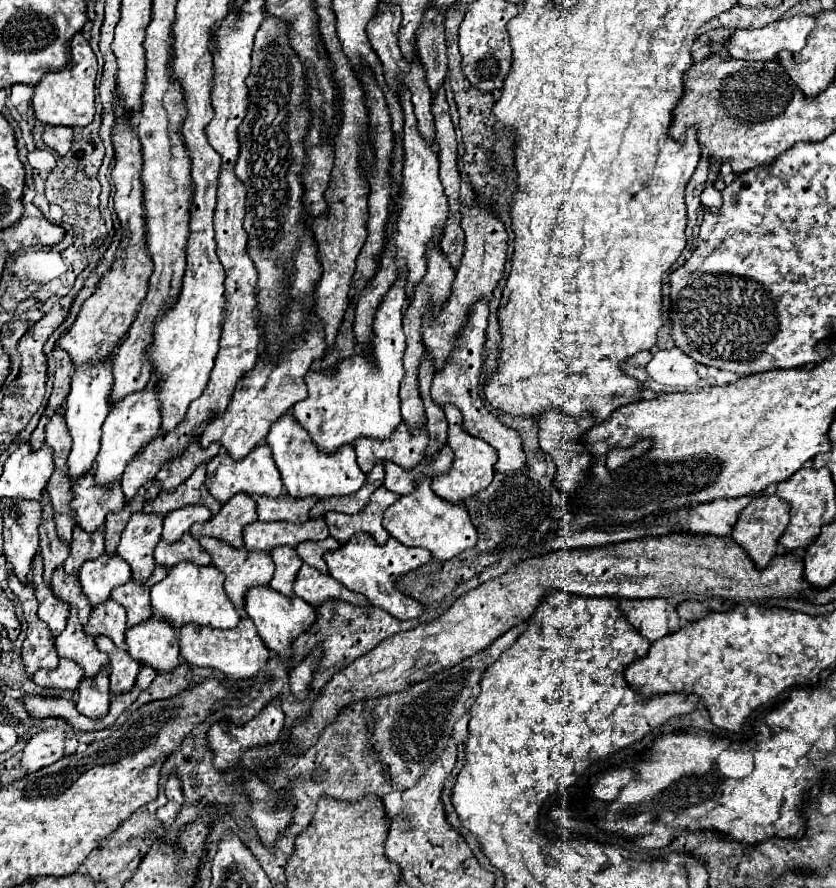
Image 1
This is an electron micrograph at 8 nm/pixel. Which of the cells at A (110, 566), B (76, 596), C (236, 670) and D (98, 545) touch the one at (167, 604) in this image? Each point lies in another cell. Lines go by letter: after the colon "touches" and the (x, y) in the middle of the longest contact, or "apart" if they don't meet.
A: apart
B: apart
C: touches (209, 626)
D: apart

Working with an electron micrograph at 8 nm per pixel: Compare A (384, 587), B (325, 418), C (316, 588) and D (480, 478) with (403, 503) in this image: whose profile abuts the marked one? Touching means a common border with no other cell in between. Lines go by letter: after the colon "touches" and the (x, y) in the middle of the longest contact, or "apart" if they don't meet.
A: touches (411, 546)
B: apart
C: apart
D: touches (441, 496)

